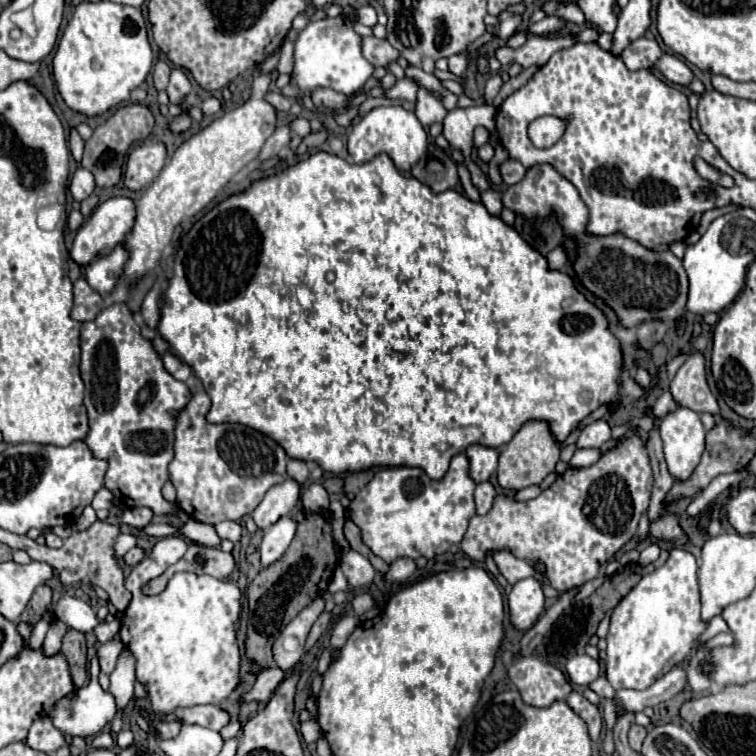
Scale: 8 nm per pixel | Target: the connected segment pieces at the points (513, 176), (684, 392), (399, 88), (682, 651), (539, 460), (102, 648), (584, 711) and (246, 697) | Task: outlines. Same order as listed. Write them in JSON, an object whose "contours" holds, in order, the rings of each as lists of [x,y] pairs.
{"contours":[[[[507,159],[503,165],[499,165],[499,171],[501,171],[503,181],[505,181],[507,185],[519,183],[519,181],[525,177],[525,173],[527,173],[527,169],[525,169],[519,161],[513,161],[513,159]]],[[[699,351],[691,353],[679,367],[675,379],[671,381],[671,393],[679,405],[693,407],[697,413],[719,413],[717,399],[705,379],[705,357]]],[[[403,79],[397,81],[397,85],[393,89],[387,89],[385,95],[389,99],[403,99],[403,101],[417,101],[417,93],[419,93],[419,83],[411,81],[411,79]]],[[[673,547],[663,567],[645,575],[611,611],[607,633],[605,675],[615,689],[647,689],[675,667],[707,629],[701,619],[697,559],[683,547]]],[[[531,419],[513,435],[507,447],[501,449],[497,467],[499,485],[503,489],[513,489],[513,491],[519,491],[529,485],[539,485],[551,471],[555,471],[557,461],[559,461],[559,443],[555,441],[549,423]]],[[[109,639],[107,643],[97,645],[97,659],[99,659],[99,667],[103,673],[109,675],[115,669],[115,661],[123,649],[125,645],[119,639]]],[[[571,691],[567,697],[567,705],[587,723],[589,727],[589,737],[593,741],[597,741],[601,737],[601,729],[603,729],[603,717],[597,709],[597,705],[589,703],[579,691]]],[[[269,667],[261,675],[257,675],[257,681],[253,683],[253,687],[249,691],[245,691],[241,695],[241,701],[243,703],[253,703],[253,701],[265,703],[265,701],[269,701],[269,697],[277,689],[277,685],[283,681],[283,677],[285,677],[285,673],[279,667]]]]}

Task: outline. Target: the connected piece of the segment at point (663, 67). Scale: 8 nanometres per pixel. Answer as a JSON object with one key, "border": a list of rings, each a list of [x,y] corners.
{"border":[[[665,53],[665,55],[659,59],[657,67],[659,67],[659,71],[661,71],[671,83],[677,83],[677,85],[689,85],[689,83],[695,79],[693,71],[691,71],[679,57],[675,57],[675,55],[667,55],[667,53]]]}

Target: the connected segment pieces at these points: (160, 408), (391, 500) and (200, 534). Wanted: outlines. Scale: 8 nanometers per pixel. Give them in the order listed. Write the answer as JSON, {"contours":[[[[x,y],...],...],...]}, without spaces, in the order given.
{"contours":[[[[113,303],[105,307],[93,321],[81,325],[81,377],[85,381],[85,407],[89,413],[87,447],[95,457],[107,461],[105,487],[113,493],[113,503],[119,509],[149,507],[157,515],[173,511],[173,503],[165,501],[161,489],[169,481],[167,465],[173,461],[175,443],[175,417],[187,407],[191,391],[183,381],[171,377],[153,345],[141,335],[139,325],[133,321],[125,303]]],[[[465,453],[451,459],[445,477],[439,481],[429,479],[419,467],[389,467],[377,471],[355,495],[351,501],[351,519],[361,527],[365,545],[387,563],[393,563],[397,557],[435,559],[463,539],[469,519],[475,515],[473,491],[475,481],[469,475]]],[[[189,519],[183,527],[181,527],[181,533],[191,539],[193,543],[199,543],[199,545],[207,545],[207,547],[217,547],[221,543],[219,535],[215,533],[215,527],[213,525],[205,525],[201,521],[195,521],[195,519]]]]}

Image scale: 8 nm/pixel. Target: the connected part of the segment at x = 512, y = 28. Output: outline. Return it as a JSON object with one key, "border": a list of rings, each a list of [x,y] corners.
{"border":[[[501,11],[501,13],[497,15],[497,19],[499,19],[497,35],[499,35],[501,39],[511,37],[511,35],[521,27],[521,23],[523,23],[523,15],[511,13],[511,11]]]}

